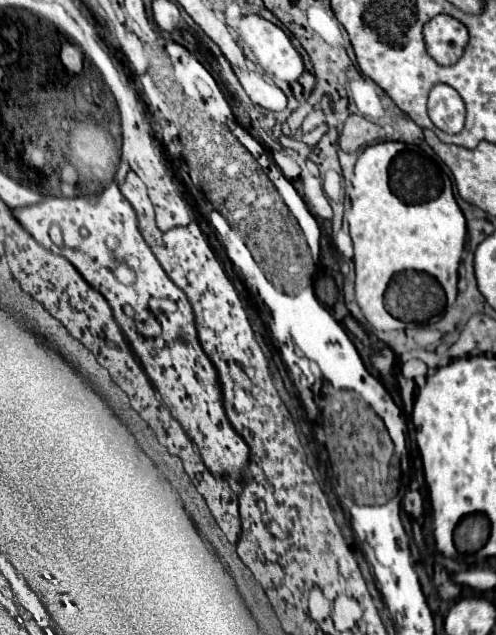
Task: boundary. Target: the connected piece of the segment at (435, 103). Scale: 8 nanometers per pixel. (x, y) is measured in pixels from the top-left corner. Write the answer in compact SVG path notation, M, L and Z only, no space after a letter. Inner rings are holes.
M435 85L429 93L429 117L445 133L457 133L465 123L465 105L449 85Z

